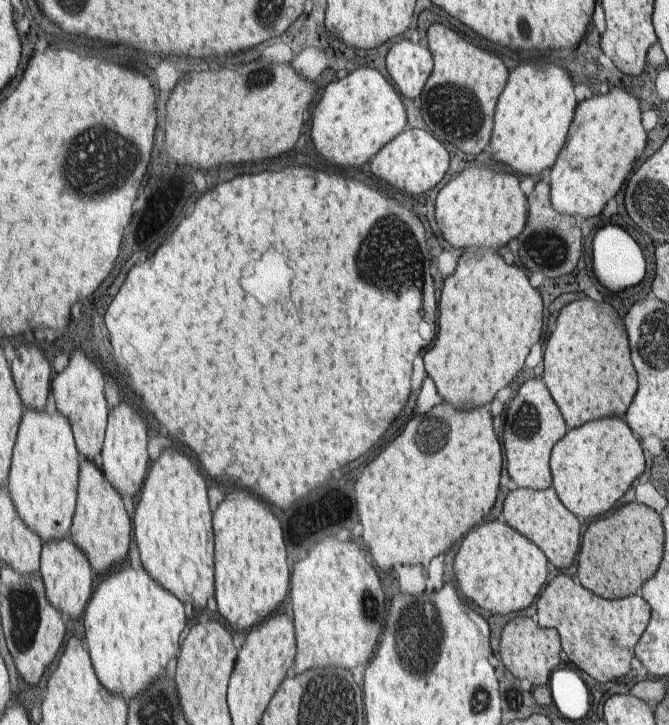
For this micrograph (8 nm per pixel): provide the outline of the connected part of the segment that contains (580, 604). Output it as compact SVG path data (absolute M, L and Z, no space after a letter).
M566 574L556 576L550 582L550 586L542 590L542 596L536 602L536 616L541 627L555 628L560 632L562 650L566 658L598 682L608 682L626 676L626 672L630 670L630 662L634 658L634 650L637 650L638 642L641 641L652 620L650 606L642 596L630 595L618 600L605 599Z

